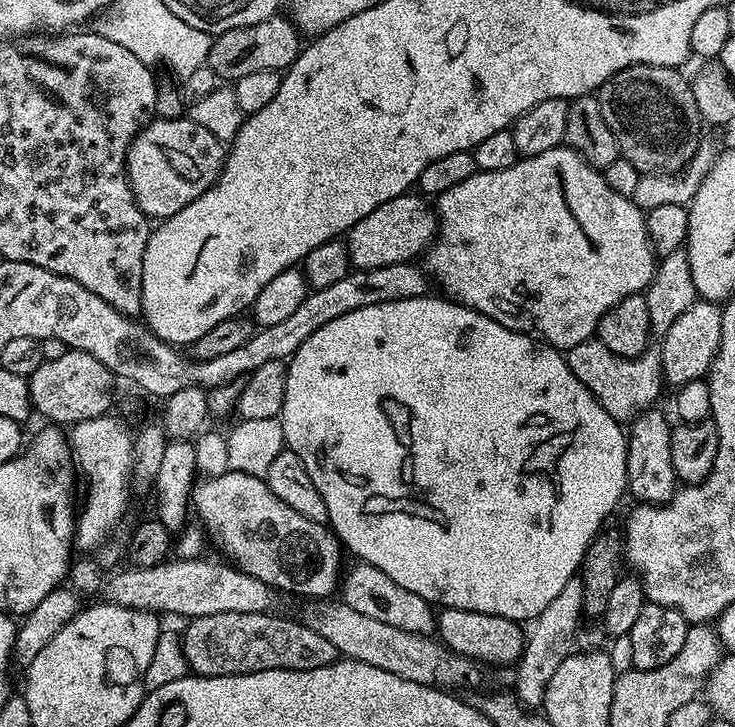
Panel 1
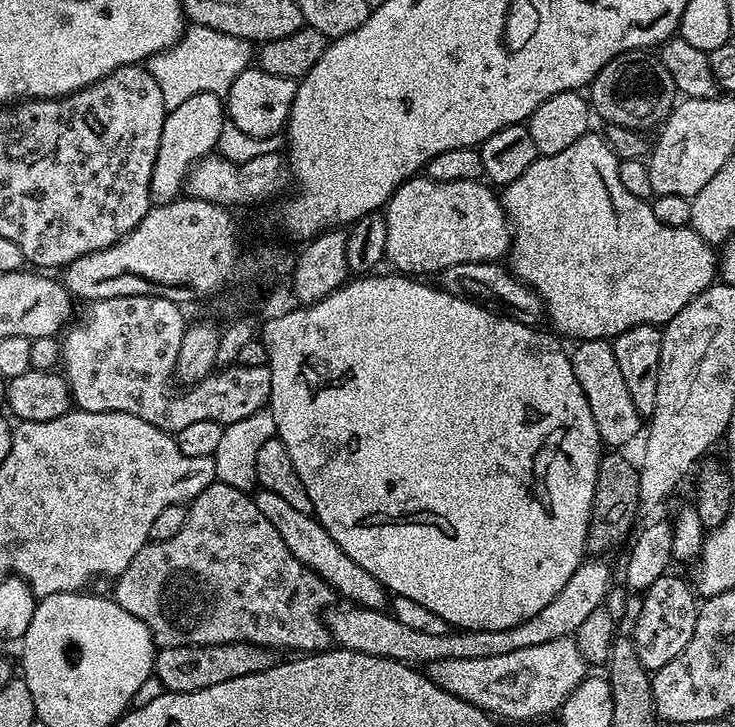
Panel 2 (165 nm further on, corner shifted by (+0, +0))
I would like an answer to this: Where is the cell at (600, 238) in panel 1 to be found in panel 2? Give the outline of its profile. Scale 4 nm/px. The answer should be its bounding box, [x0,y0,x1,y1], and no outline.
[502,130,718,342]

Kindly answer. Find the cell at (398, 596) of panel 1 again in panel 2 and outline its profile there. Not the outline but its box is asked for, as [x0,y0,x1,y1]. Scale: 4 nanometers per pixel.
[253,488,388,610]

